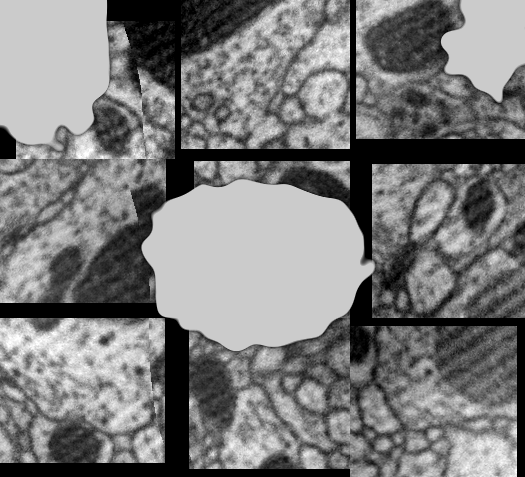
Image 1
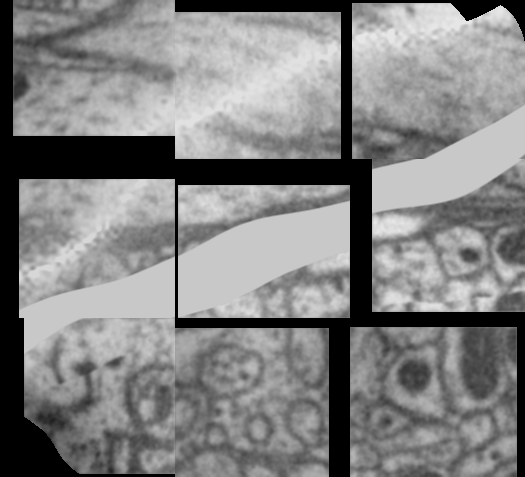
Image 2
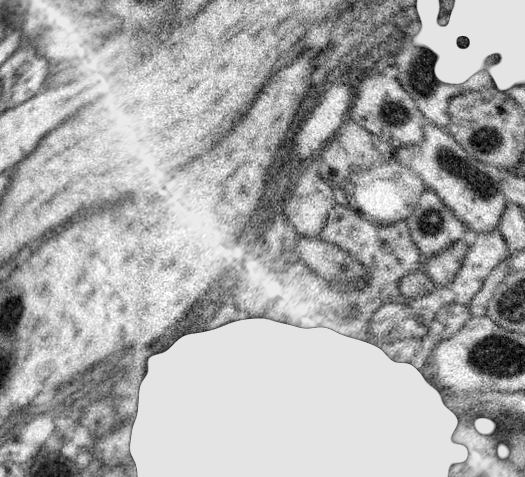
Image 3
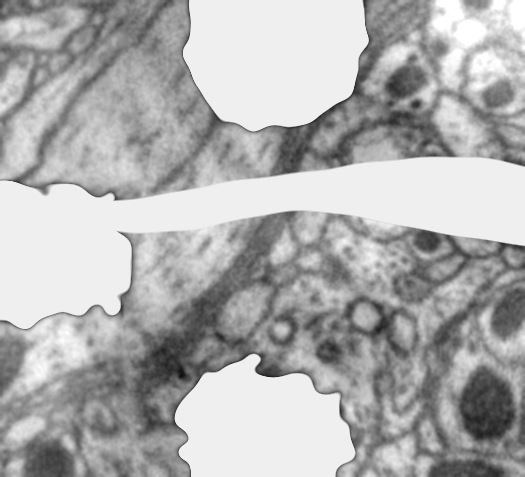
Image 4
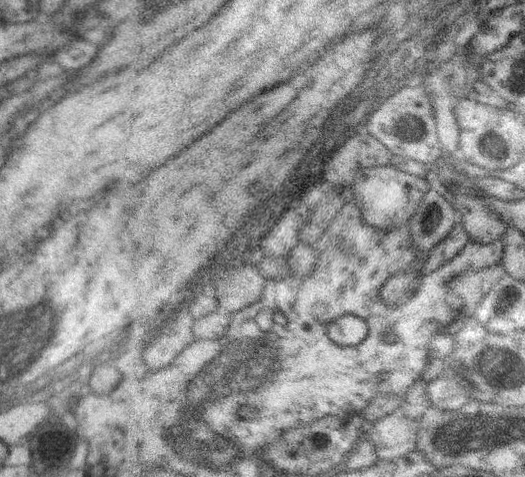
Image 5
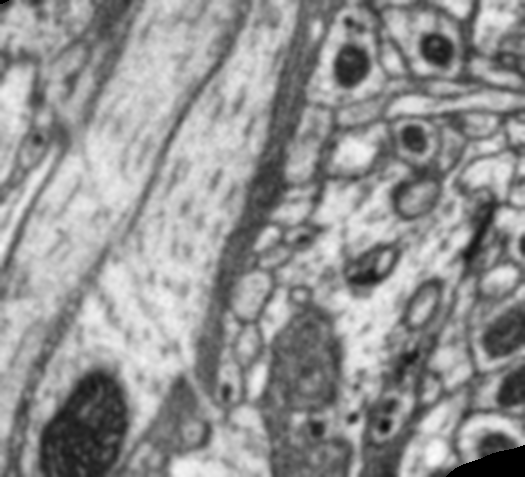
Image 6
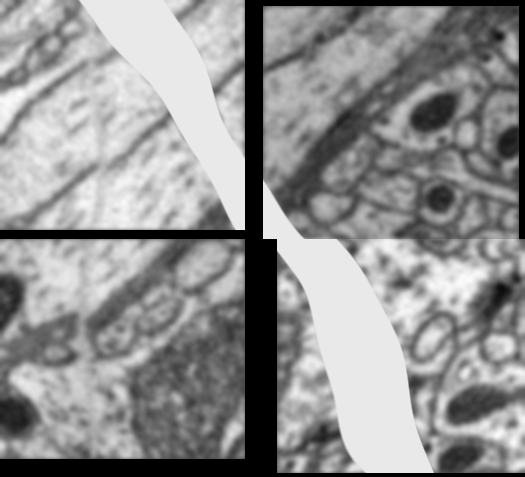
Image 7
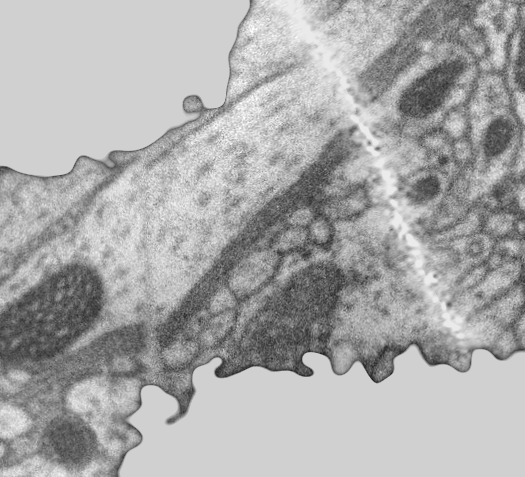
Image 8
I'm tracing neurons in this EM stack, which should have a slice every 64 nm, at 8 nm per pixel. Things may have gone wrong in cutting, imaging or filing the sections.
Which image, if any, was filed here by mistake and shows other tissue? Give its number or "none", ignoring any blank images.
1

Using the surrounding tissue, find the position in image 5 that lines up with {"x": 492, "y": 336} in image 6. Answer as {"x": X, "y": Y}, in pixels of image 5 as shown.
{"x": 441, "y": 433}

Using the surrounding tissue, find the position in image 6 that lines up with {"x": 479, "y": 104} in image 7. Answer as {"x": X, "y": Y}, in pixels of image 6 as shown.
{"x": 385, "y": 31}

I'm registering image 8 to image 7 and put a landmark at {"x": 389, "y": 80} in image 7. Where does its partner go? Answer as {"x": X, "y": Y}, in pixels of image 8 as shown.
{"x": 369, "y": 72}

